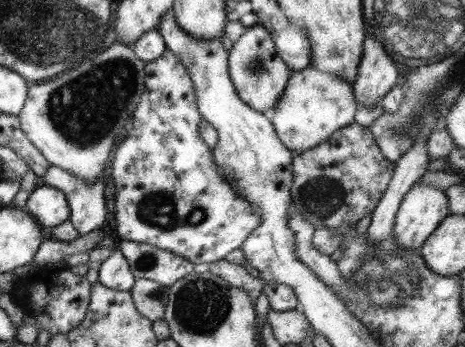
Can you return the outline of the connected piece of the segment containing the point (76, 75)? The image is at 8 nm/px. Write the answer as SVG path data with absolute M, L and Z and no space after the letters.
M112 43L92 60L77 64L59 78L54 76L29 86L25 103L17 116L21 130L51 166L69 171L85 183L91 183L100 179L111 145L115 146L115 136L121 136L121 132L128 129L143 91L144 78L144 62L134 55L132 47Z

